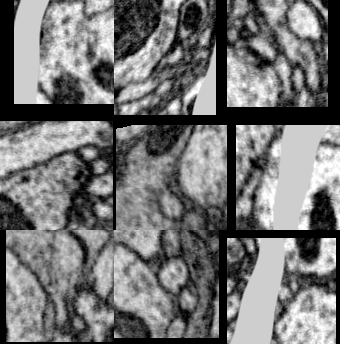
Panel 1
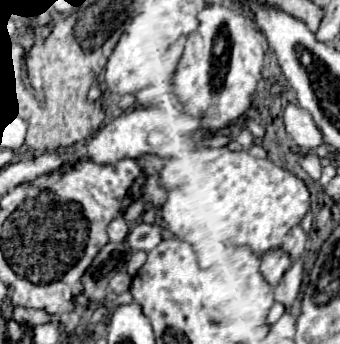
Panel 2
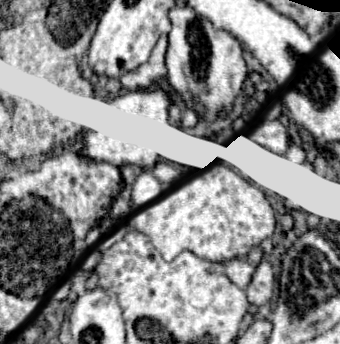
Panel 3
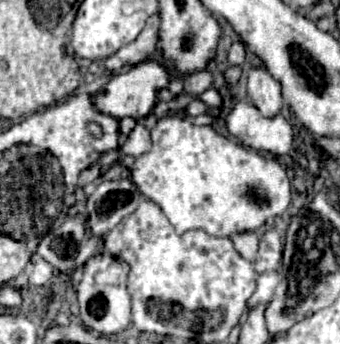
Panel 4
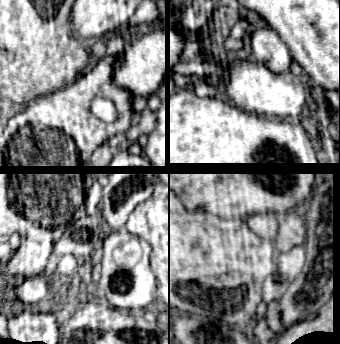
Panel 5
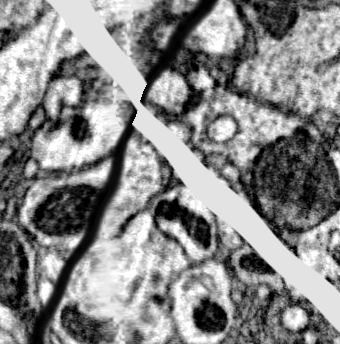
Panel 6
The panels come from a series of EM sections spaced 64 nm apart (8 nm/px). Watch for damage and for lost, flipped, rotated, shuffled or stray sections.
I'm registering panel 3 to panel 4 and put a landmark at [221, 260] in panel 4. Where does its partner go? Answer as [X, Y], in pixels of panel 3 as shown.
[210, 285]

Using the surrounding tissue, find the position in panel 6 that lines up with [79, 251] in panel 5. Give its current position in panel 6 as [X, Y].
[251, 283]

